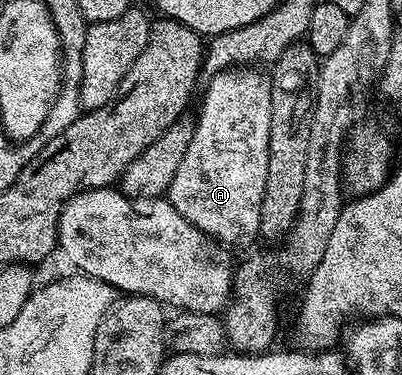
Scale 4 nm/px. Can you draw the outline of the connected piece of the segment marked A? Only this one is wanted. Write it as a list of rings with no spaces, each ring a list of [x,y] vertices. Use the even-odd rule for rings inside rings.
[[[236,66],[210,77],[203,105],[195,120],[195,133],[189,142],[189,150],[185,150],[185,158],[181,158],[181,166],[177,166],[177,174],[173,174],[171,187],[165,193],[181,218],[227,246],[243,244],[259,236],[261,206],[267,196],[265,174],[269,174],[271,81],[259,72],[262,71],[255,66]]]

